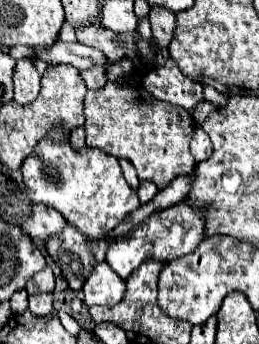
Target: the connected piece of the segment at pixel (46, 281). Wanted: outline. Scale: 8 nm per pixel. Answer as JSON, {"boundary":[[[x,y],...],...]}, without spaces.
{"boundary":[[[45,267],[43,271],[35,273],[29,281],[27,281],[27,291],[29,295],[39,295],[39,293],[47,293],[55,289],[55,277],[51,267]]]}

